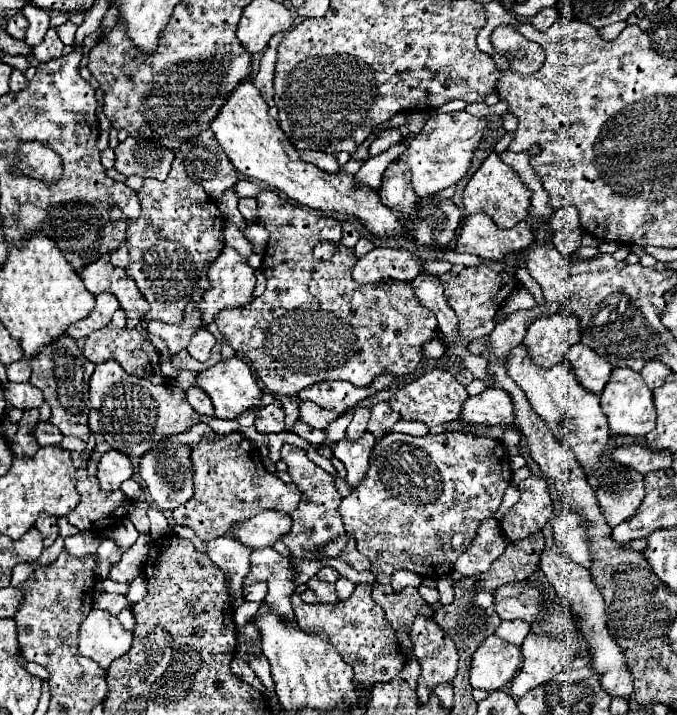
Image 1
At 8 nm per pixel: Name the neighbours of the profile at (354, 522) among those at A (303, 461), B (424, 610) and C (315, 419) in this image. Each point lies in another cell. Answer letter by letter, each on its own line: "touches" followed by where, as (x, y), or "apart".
A: touches (342, 519)
B: touches (382, 583)
C: apart

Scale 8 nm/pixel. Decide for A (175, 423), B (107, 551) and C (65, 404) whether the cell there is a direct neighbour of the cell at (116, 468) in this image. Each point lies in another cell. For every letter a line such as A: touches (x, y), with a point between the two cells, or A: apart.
A: touches (123, 453)
B: apart
C: apart

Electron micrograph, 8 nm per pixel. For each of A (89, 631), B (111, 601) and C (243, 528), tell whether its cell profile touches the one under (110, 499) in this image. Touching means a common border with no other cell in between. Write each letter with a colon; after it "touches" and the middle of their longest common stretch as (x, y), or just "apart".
A: apart
B: apart
C: apart

